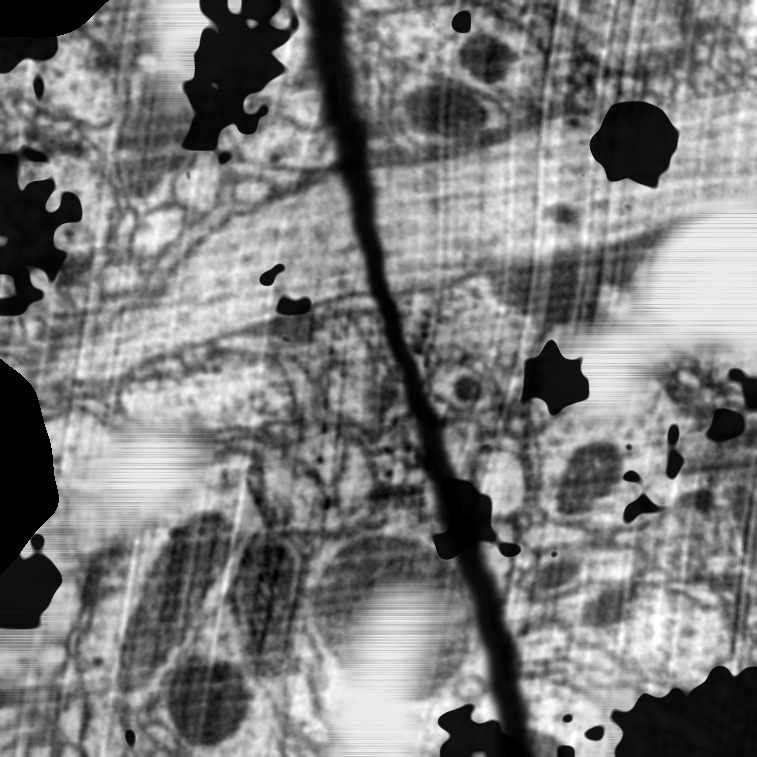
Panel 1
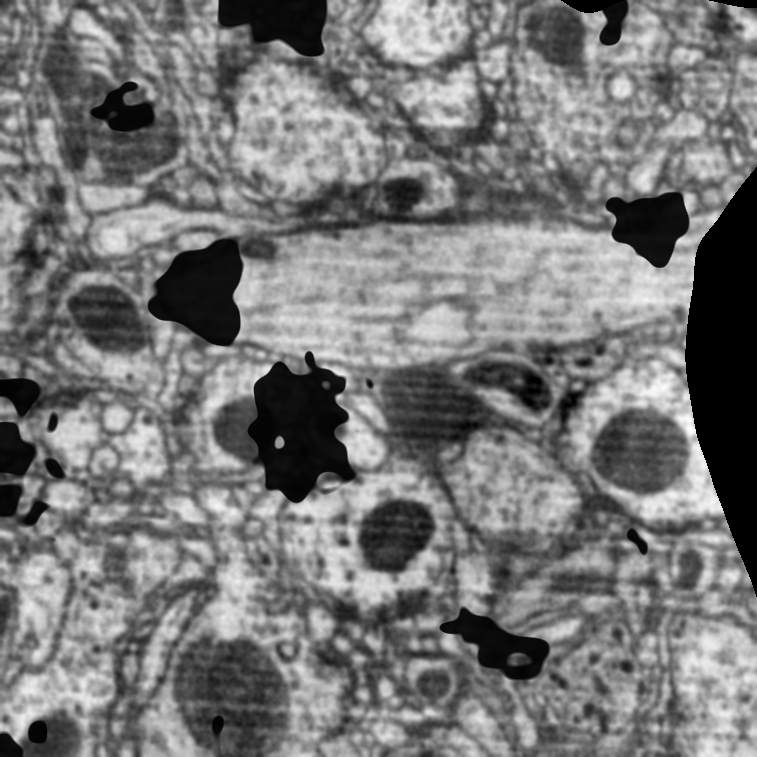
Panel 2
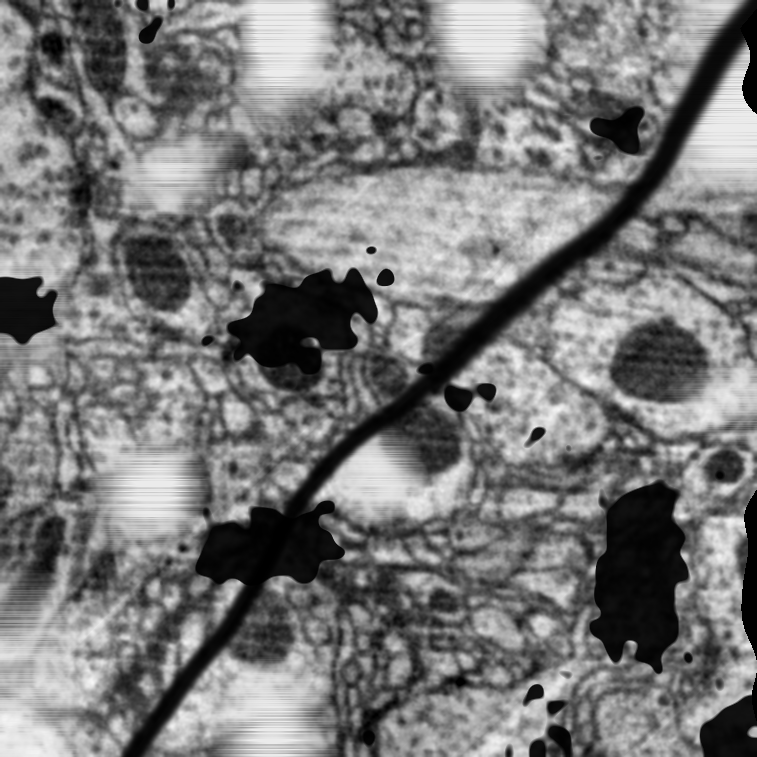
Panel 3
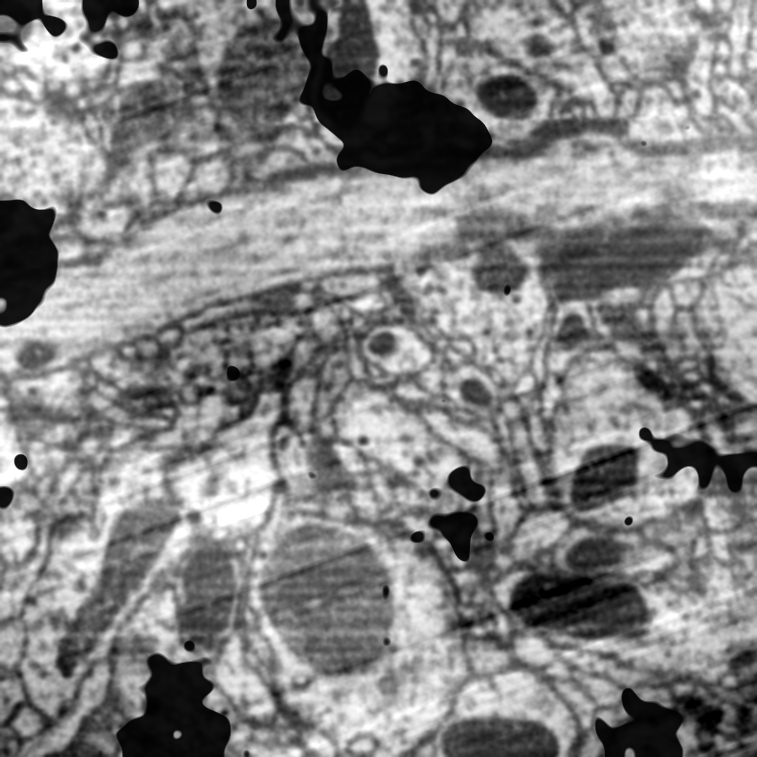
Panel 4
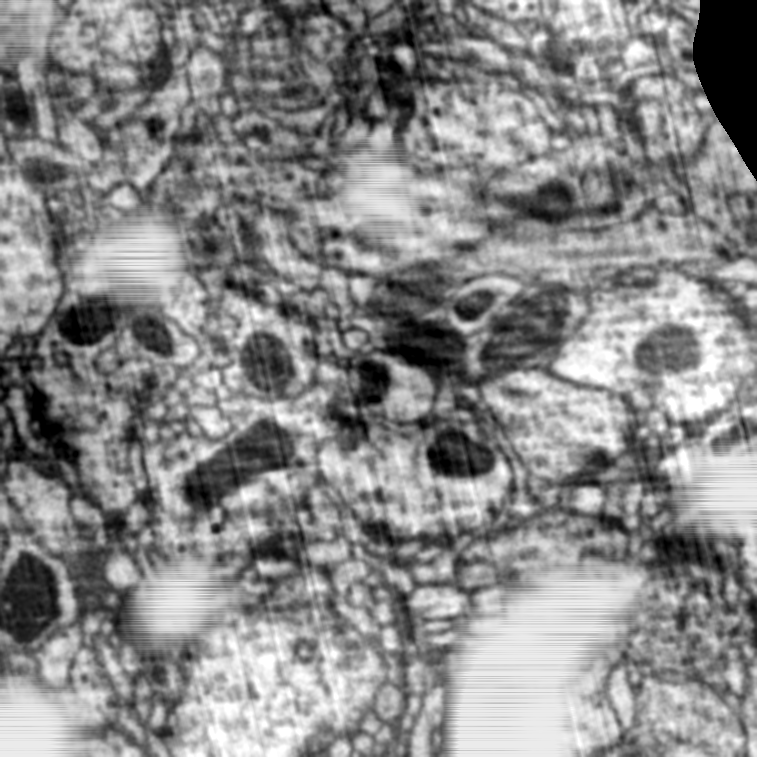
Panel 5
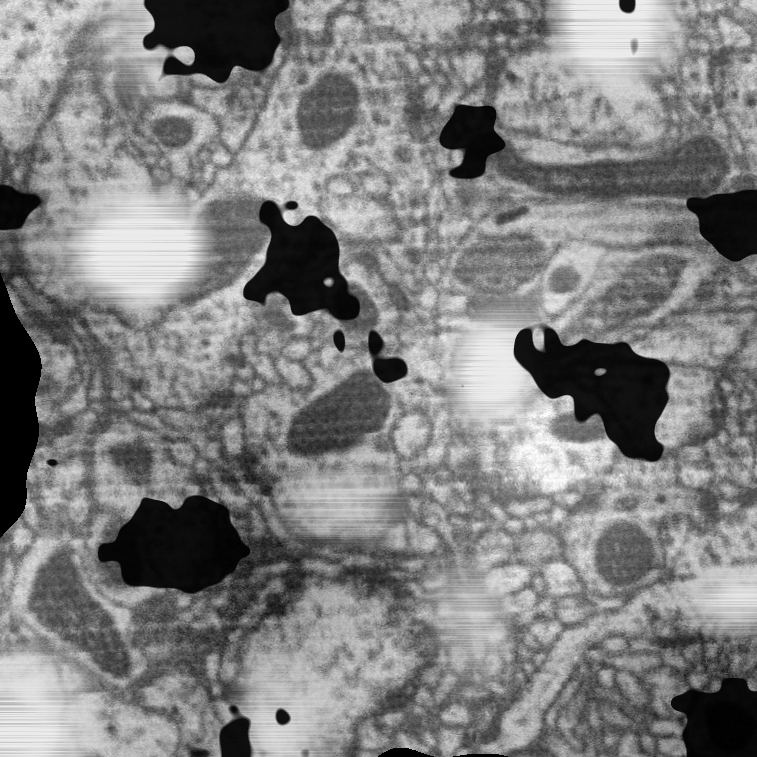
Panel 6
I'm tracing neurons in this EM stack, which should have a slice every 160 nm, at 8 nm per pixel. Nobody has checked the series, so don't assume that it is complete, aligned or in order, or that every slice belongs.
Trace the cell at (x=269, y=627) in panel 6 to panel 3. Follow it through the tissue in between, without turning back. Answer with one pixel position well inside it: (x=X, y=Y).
(x=236, y=651)

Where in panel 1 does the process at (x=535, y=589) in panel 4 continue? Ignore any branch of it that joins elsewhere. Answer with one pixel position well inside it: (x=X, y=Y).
(x=669, y=638)

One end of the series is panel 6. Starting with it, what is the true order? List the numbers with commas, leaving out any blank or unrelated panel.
6, 5, 3, 2, 1, 4

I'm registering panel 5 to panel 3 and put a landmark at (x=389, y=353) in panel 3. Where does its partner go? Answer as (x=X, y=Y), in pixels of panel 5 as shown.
(x=363, y=342)

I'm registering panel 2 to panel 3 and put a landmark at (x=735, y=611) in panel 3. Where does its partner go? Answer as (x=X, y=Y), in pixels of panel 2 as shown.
(x=706, y=698)

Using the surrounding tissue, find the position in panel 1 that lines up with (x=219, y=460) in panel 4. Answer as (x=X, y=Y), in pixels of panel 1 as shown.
(x=267, y=477)

